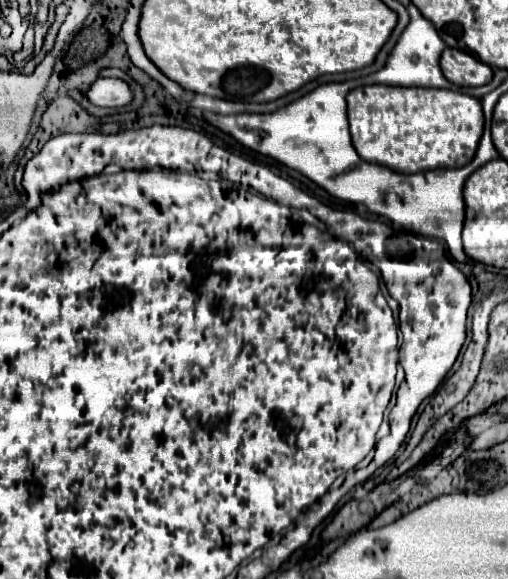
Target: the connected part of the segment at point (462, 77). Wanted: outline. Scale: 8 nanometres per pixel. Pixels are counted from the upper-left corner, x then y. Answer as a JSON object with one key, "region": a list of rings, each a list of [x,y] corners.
{"region":[[[446,48],[440,56],[442,74],[456,86],[484,86],[492,80],[492,68],[458,48]]]}

